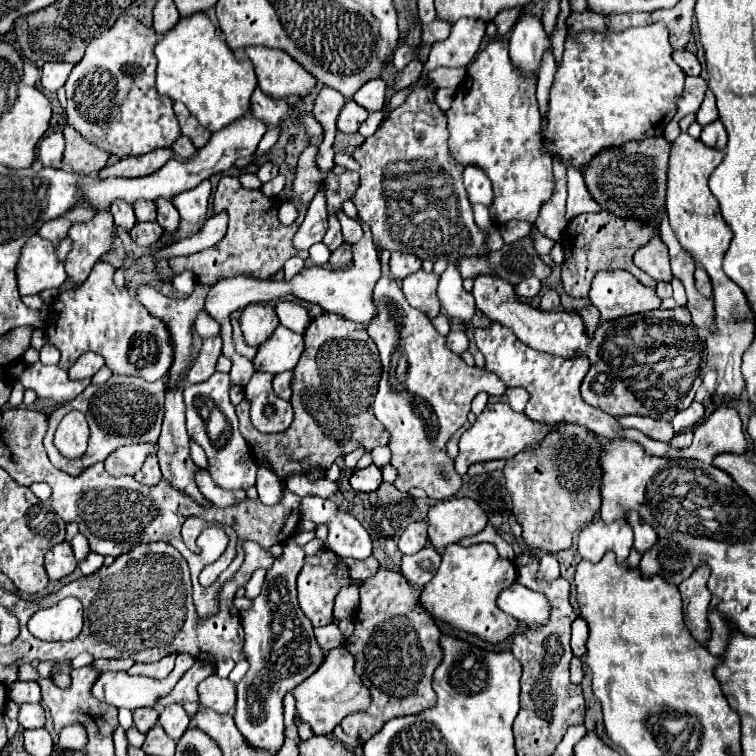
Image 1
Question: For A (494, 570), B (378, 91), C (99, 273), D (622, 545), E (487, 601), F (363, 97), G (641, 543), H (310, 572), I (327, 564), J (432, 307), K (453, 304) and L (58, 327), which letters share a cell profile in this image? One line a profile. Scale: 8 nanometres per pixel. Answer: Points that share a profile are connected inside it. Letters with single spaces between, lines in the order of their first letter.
A E
B F
C L
D
G
H I
J
K

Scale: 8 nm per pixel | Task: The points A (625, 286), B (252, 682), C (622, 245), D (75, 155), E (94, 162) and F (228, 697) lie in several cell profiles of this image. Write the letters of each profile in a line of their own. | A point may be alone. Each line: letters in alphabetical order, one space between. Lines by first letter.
A
B
C
D E
F

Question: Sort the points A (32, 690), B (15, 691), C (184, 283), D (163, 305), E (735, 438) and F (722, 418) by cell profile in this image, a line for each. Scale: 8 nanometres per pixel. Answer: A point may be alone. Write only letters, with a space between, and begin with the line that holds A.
A B
C
D
E F

